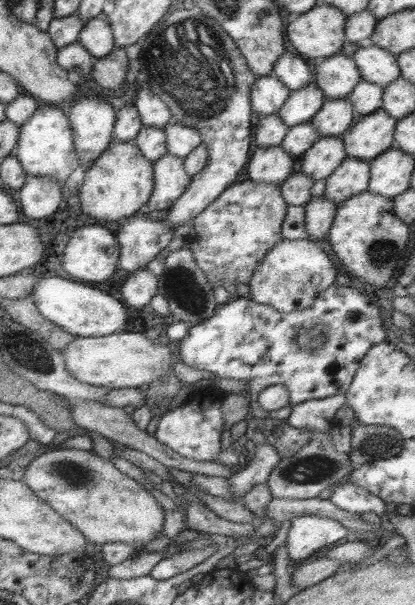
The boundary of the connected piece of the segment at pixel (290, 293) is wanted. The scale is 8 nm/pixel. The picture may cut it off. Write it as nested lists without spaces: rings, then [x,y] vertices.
[[[310,240],[288,241],[272,245],[266,256],[254,269],[249,282],[250,300],[267,305],[280,313],[308,309],[316,297],[336,282],[336,261],[328,257],[322,245]]]

